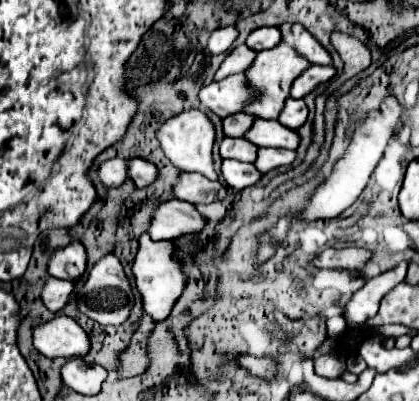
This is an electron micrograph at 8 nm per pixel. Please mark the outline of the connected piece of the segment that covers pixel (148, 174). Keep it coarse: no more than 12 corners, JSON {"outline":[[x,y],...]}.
{"outline":[[129,158],[127,174],[137,188],[155,180],[155,166]]}

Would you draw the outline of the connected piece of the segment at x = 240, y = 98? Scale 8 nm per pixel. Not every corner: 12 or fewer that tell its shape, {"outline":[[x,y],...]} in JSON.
{"outline":[[243,74],[201,88],[199,100],[219,118],[251,98]]}

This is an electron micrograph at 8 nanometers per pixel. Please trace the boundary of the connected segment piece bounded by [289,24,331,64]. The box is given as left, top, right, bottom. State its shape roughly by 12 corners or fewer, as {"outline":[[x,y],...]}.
{"outline":[[301,24],[289,42],[311,64],[331,64],[327,52]]}

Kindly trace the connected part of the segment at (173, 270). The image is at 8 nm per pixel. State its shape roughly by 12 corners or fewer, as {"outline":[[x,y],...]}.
{"outline":[[141,234],[133,260],[145,314],[169,316],[187,280],[173,242]]}

